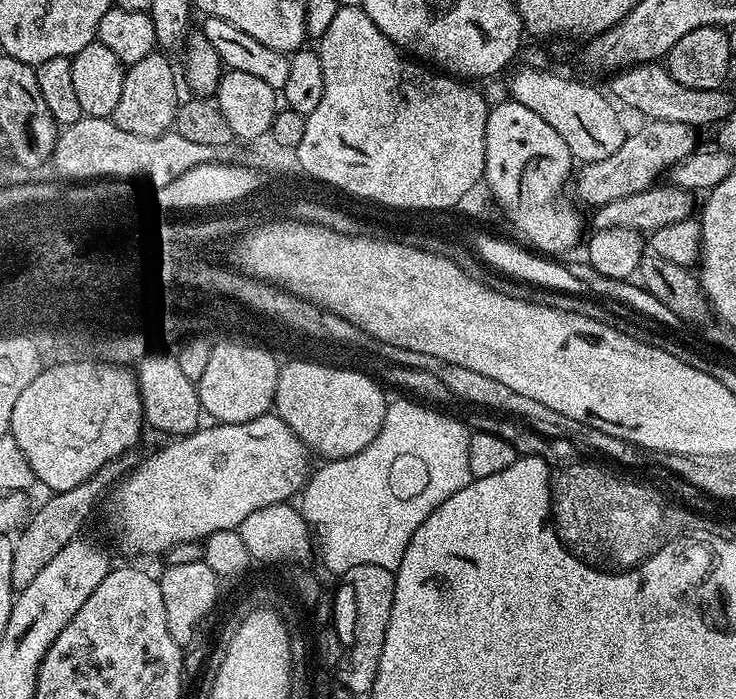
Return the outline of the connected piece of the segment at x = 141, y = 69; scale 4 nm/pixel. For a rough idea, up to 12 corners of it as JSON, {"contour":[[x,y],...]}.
{"contour":[[157,50],[127,65],[110,117],[138,138],[164,135],[178,107],[171,62]]}

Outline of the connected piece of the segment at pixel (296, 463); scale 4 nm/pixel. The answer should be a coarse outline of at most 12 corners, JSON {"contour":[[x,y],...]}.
{"contour":[[275,414],[201,426],[115,485],[120,544],[239,529],[303,489]]}

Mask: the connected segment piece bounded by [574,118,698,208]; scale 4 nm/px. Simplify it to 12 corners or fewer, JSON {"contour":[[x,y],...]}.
{"contour":[[657,118],[574,186],[596,208],[642,192],[693,155],[691,124]]}

